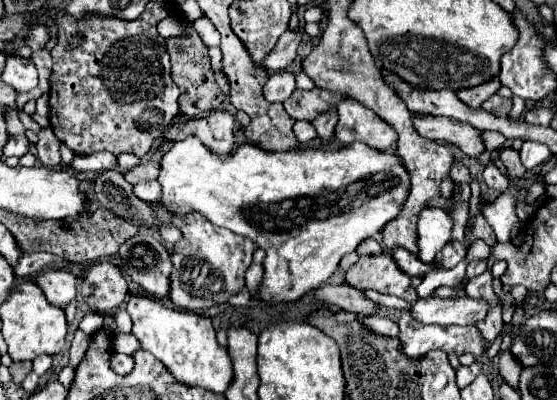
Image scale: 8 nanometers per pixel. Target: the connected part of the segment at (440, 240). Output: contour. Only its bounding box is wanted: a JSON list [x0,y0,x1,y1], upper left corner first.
[419,208,453,262]

